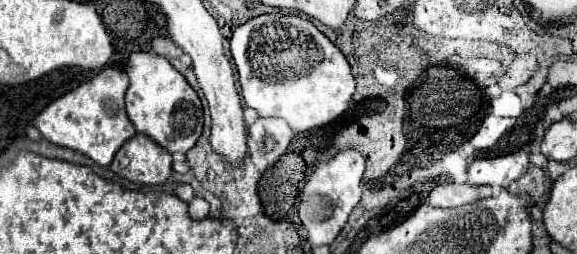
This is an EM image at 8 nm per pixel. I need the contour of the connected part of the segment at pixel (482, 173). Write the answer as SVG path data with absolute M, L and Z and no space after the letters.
M524 150L502 156L502 158L476 158L468 164L468 184L476 186L502 186L508 188L512 180L526 174L530 166Z

